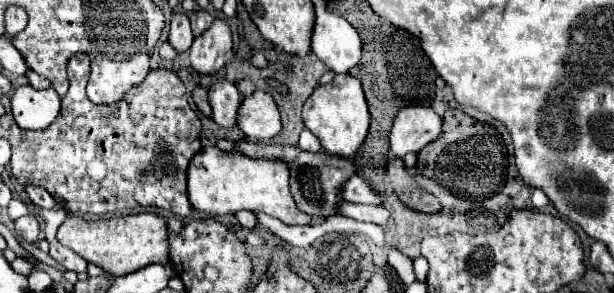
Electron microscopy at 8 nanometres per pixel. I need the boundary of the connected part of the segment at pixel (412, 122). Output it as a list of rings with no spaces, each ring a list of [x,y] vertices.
[[[405,107],[395,115],[391,127],[391,151],[397,157],[405,157],[407,153],[419,153],[425,145],[435,141],[441,133],[441,117],[431,107]]]

